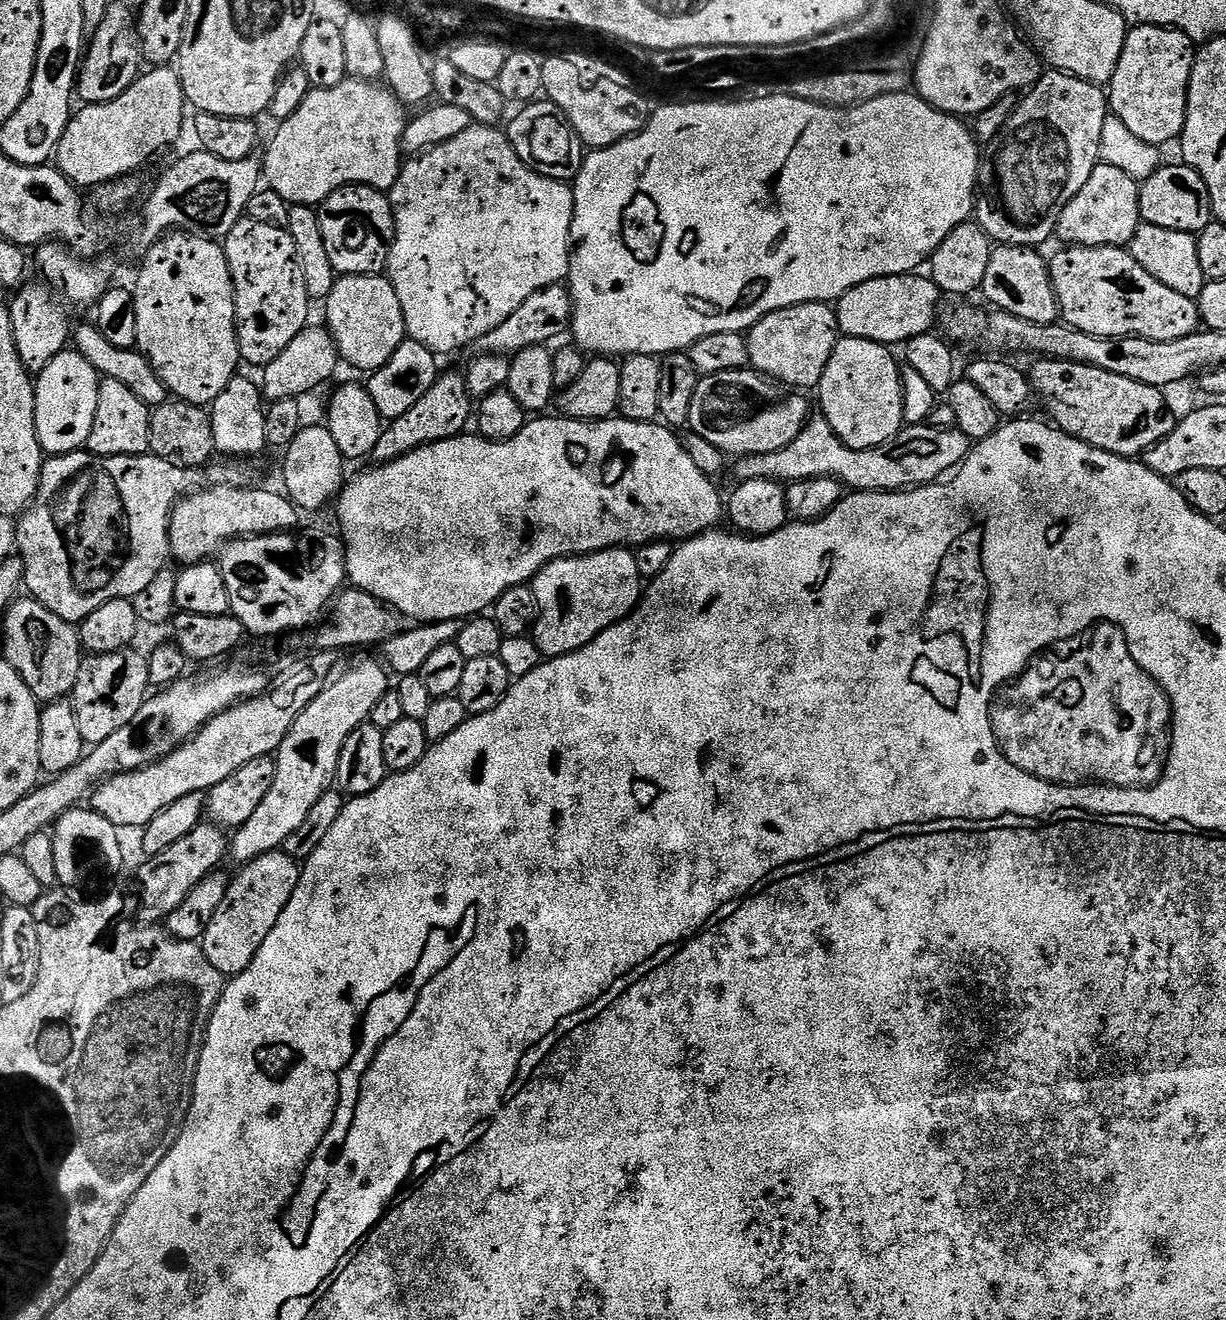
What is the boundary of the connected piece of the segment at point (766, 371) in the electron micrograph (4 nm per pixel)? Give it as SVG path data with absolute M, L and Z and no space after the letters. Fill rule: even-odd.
M799 304L766 314L746 335L748 362L755 371L793 390L809 390L819 385L826 362L842 333L835 311L828 304Z

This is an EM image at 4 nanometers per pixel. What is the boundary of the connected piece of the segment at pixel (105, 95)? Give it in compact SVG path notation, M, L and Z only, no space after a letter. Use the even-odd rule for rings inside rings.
M112 2L108 13L98 26L97 32L90 36L86 44L80 75L76 81L76 91L84 104L105 104L118 98L141 75L142 44L138 39L138 20L124 4Z

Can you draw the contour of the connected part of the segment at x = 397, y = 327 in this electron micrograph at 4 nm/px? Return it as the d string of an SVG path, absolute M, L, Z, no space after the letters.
M387 275L340 276L323 308L328 315L326 327L334 338L341 361L345 365L353 364L363 374L377 372L386 366L394 350L398 350L406 338L402 302L398 302L398 294Z

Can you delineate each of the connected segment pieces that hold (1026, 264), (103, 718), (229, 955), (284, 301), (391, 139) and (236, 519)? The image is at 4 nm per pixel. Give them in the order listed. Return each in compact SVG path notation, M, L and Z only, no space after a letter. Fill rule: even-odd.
M997 245L992 251L990 264L986 268L986 277L983 279L981 293L989 299L987 301L993 307L1014 314L1015 317L1039 324L1053 324L1060 316L1059 304L1052 286L1049 263L1046 258L1044 260L1037 252L1039 251L1035 247L1029 245Z
M135 647L120 648L117 652L98 652L81 659L78 670L78 682L70 693L70 703L74 706L74 714L78 718L78 730L82 734L85 745L95 746L106 742L110 734L122 730L142 710L146 697L150 692L148 683L148 658L142 651L135 652Z
M277 850L243 865L239 869L240 873L231 877L226 898L222 898L218 910L214 910L214 918L210 921L210 926L206 926L202 941L206 958L210 958L210 966L214 966L214 970L218 970L225 978L231 978L248 969L250 962L254 962L254 954L258 954L262 942L266 942L266 934L270 934L270 930L274 930L274 922L282 918L286 902L290 902L298 886L300 870L301 865L294 858L290 858L282 850Z
M242 218L223 237L222 247L236 291L236 337L241 361L257 366L274 362L310 324L310 297L294 238L287 228Z
M351 78L343 80L338 86L333 88L313 88L311 94L290 114L290 118L279 121L276 133L272 136L272 141L268 144L268 153L262 156L262 176L266 181L267 187L271 191L282 194L282 198L288 205L307 204L309 206L319 206L323 204L326 197L334 194L338 189L344 188L347 184L368 184L372 188L381 190L391 190L394 182L400 177L402 167L402 145L404 143L404 131L408 128L410 119L409 109L396 97L395 92L388 86L382 86L375 80L353 80Z
M213 484L205 486L197 491L188 493L176 509L172 511L172 521L168 527L168 550L173 557L181 561L181 565L199 564L207 561L208 556L217 551L230 540L239 540L246 536L265 536L271 532L293 531L299 522L301 513L295 504L283 491L271 492L268 488L253 486L251 488L235 488L225 484Z

